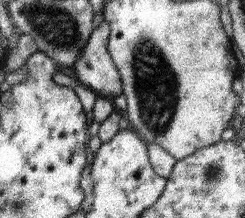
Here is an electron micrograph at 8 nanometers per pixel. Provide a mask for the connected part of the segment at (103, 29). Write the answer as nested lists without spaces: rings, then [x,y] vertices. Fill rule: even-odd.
[[[103,21],[92,30],[73,70],[76,80],[99,97],[116,98],[123,93],[121,76],[108,51],[110,24]]]

